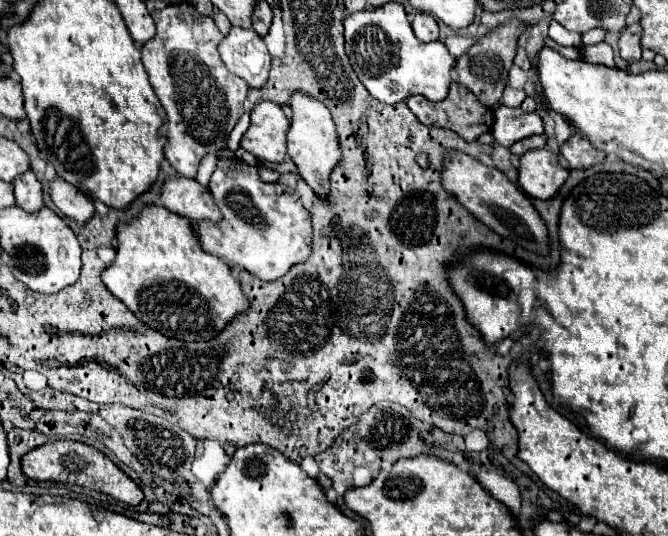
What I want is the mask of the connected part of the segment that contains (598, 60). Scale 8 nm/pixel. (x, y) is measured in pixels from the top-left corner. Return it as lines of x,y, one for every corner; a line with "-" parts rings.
606,42
594,44
594,46
584,46
582,48
582,58
590,64
604,64
604,66
614,66
612,58
612,48

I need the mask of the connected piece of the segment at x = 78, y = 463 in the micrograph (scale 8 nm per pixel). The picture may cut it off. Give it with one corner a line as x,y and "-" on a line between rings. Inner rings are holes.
58,440
58,442
42,444
34,450
30,450
22,458
22,472
32,480
52,480
52,482
78,484
78,486
84,486
90,490
98,490
120,502
132,504
132,506
140,504
144,498
140,486
128,474
124,474
104,452
100,452
88,444
82,444
82,442

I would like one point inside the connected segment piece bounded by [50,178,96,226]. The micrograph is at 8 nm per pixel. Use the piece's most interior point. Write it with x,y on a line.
70,200

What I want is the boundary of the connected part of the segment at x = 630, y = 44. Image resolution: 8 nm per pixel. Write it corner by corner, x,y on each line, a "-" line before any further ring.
630,24
622,34
620,34
620,56
628,62
638,62
642,58
642,26
640,24

